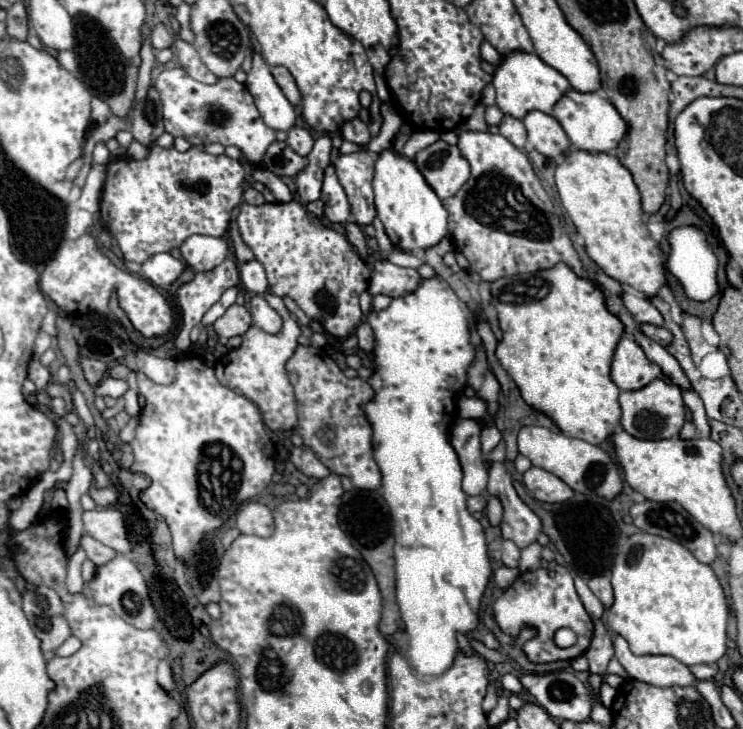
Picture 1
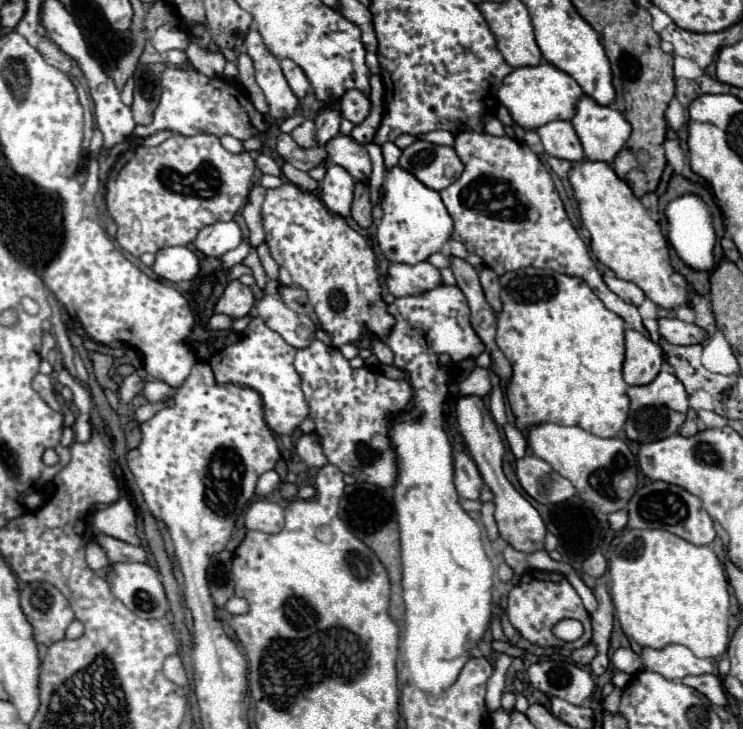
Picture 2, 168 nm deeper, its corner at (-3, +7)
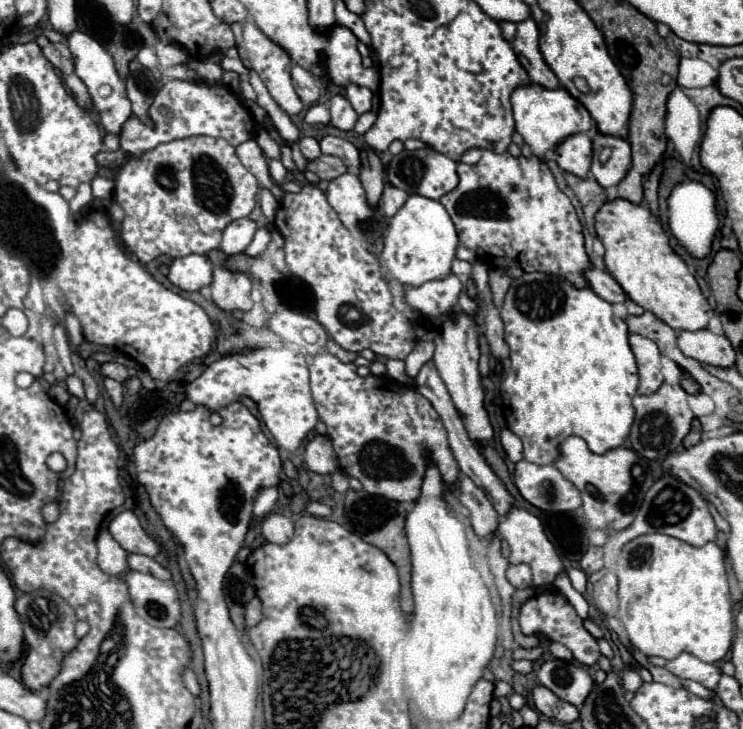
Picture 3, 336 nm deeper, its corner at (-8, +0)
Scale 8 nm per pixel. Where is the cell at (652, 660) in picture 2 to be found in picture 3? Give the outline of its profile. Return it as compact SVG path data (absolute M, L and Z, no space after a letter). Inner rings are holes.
M679 654L677 658L669 660L665 664L665 670L669 670L671 674L679 676L681 680L695 680L695 682L701 682L703 686L715 690L717 684L719 684L719 676L721 676L721 670L715 666L715 664L707 664L707 662L701 662L699 658L695 658L693 654Z

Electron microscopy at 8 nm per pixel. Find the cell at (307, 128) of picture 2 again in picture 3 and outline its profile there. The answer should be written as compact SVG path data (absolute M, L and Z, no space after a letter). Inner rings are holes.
M311 136L301 138L301 140L299 140L299 148L301 148L301 152L303 152L303 156L305 156L307 160L315 160L315 158L321 156L319 140L315 140L315 138L311 138Z

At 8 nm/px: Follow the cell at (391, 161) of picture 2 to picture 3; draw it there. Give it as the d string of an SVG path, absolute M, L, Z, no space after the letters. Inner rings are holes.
M385 184L385 192L383 192L383 200L381 200L381 212L383 216L391 218L407 200L407 192L399 190L399 188L391 188L391 184Z

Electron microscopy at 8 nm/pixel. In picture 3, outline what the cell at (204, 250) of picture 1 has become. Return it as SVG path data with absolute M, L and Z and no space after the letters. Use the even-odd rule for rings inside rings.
M241 218L241 220L233 220L225 230L223 230L223 240L219 250L225 252L227 256L233 254L241 254L249 242L253 240L253 234L257 230L257 224L249 218Z

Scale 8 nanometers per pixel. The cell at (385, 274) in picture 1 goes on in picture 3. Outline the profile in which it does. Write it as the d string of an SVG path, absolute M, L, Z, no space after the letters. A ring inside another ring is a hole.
M449 274L443 280L429 280L417 288L405 286L405 300L427 318L437 318L457 306L457 296L461 290L463 284L459 278Z

